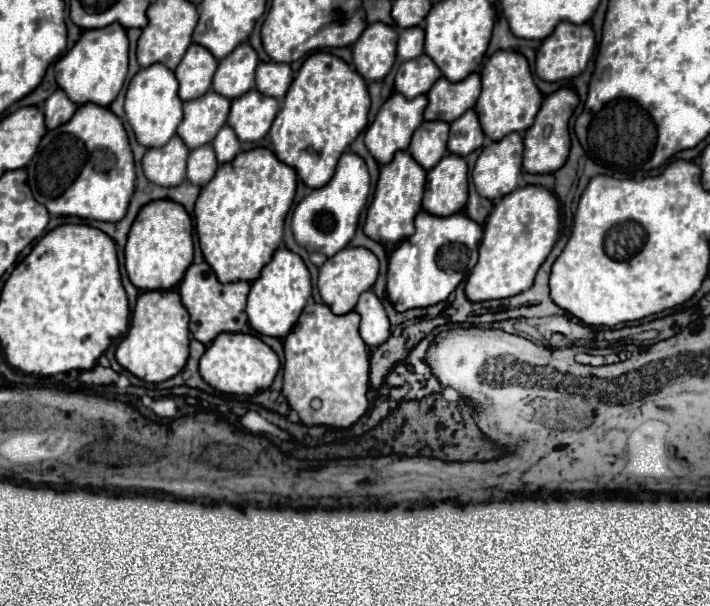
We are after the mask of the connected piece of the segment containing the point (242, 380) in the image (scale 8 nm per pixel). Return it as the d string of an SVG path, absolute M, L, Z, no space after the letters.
M220 333L200 359L200 375L214 389L228 395L254 395L258 391L270 389L276 373L280 369L278 355L258 337L244 333Z

